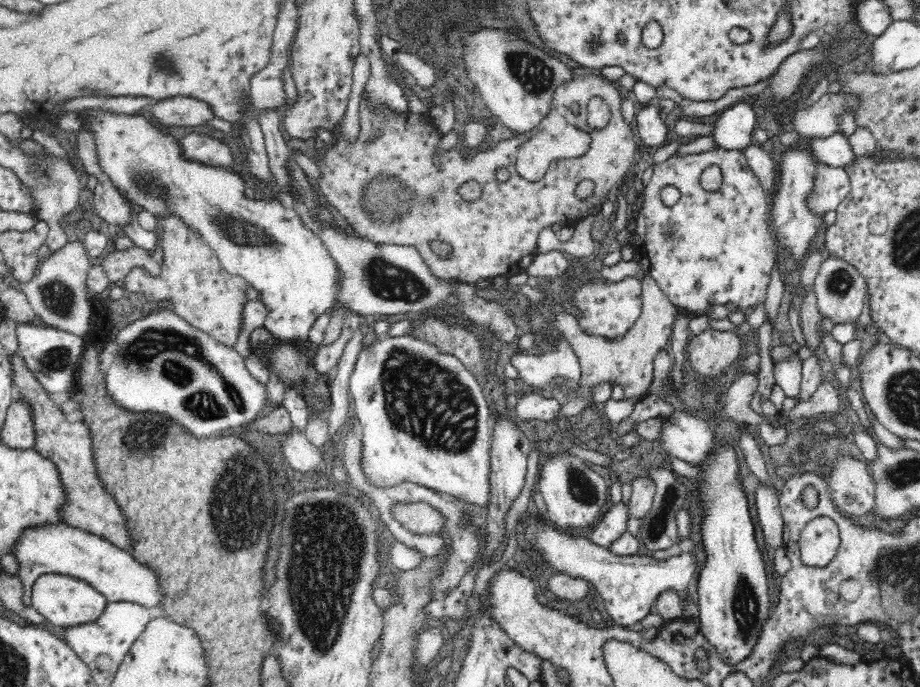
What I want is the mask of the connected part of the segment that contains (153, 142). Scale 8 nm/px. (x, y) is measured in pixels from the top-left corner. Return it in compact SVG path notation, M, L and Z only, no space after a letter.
M86 108L86 110L78 111L80 117L84 119L86 123L86 131L94 137L94 149L96 149L96 158L98 160L99 168L103 174L106 174L114 187L124 196L127 202L133 202L141 206L144 211L154 214L156 220L166 220L168 217L176 217L182 221L182 224L186 225L193 232L196 232L201 240L207 244L207 246L214 251L220 261L221 267L226 270L226 272L231 275L237 275L242 277L247 283L255 288L259 293L258 300L261 300L268 309L270 309L270 314L268 318L263 322L263 326L280 340L307 340L308 333L314 322L322 315L325 314L326 310L330 308L340 307L339 294L341 289L341 284L343 283L343 272L337 267L336 261L332 258L331 252L326 249L324 242L320 240L316 233L312 229L304 224L302 217L299 215L294 208L289 204L289 202L281 202L279 198L272 198L270 202L258 202L258 200L248 200L244 190L246 190L245 180L242 180L238 174L234 172L226 172L224 167L204 164L200 161L194 161L192 158L187 158L185 156L181 144L178 144L178 140L170 134L164 134L158 126L152 126L145 117L142 115L136 116L134 114L116 114L115 112L110 112L109 110L103 110L103 108Z

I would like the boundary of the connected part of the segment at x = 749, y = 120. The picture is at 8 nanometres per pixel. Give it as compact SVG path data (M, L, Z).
M742 99L719 112L711 136L715 148L742 151L752 145L755 128L756 113L752 105Z

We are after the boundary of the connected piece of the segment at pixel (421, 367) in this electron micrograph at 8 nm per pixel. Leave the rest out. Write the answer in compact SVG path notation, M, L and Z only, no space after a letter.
M410 334L404 336L379 337L376 336L371 341L365 341L358 352L354 372L349 378L349 388L352 398L354 398L354 414L356 421L360 422L363 432L363 466L365 472L370 475L369 482L377 486L394 486L398 482L414 482L420 486L439 491L444 497L449 499L463 499L468 503L479 507L488 505L490 498L490 449L492 440L492 403L488 394L484 392L482 386L476 381L476 376L470 372L464 363L453 354L448 354L439 350L435 344L430 344L423 337L416 337Z

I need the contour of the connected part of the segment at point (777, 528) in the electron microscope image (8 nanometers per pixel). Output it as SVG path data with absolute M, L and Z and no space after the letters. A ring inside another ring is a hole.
M762 484L755 491L758 522L766 544L776 549L780 548L782 547L783 518L779 507L779 495L774 489L768 489Z

